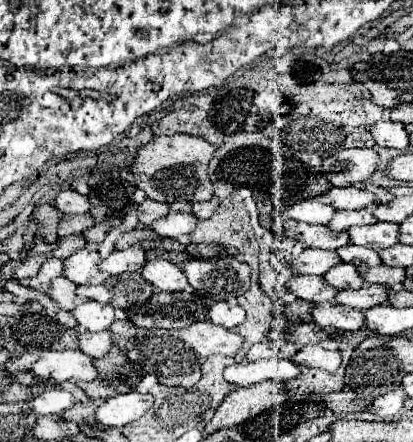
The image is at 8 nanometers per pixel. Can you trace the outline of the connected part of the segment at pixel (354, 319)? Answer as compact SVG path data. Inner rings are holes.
M318 304L310 310L314 324L320 328L336 328L336 330L360 330L362 328L362 312L346 306L324 306Z

